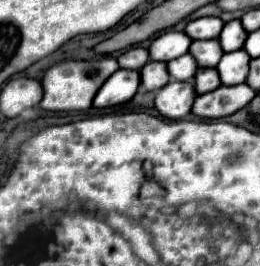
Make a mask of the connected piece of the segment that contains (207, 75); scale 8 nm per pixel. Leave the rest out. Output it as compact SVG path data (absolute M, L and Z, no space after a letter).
M198 69L194 75L194 89L198 95L210 93L216 87L220 87L220 77L216 75L216 69Z

